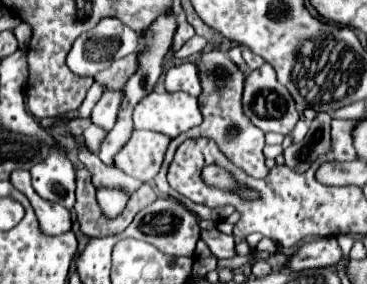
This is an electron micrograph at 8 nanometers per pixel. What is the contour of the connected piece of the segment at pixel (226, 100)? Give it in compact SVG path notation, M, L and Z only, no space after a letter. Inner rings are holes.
M215 48L215 50L209 50L209 52L201 52L201 56L195 60L195 64L197 64L199 78L201 78L201 88L203 88L201 94L199 94L199 98L197 98L197 100L199 100L199 106L201 106L203 122L201 122L201 126L197 126L197 128L193 128L193 130L187 130L185 134L179 134L177 138L171 140L171 144L169 144L169 148L167 148L167 154L165 154L165 160L163 160L163 166L161 166L161 172L159 172L157 178L155 178L155 186L157 186L163 194L167 194L167 196L171 196L171 198L175 198L175 200L181 200L198 218L206 220L211 214L216 214L217 210L210 209L205 205L193 204L193 202L189 202L185 196L179 196L173 188L169 188L167 178L165 178L167 166L169 166L169 162L173 160L173 154L175 154L177 146L179 146L183 140L193 138L193 136L207 136L207 138L215 140L217 146L219 146L219 150L221 150L227 158L231 158L233 164L241 166L247 174L251 174L251 176L255 176L255 178L265 178L265 176L269 174L269 168L265 166L265 156L263 156L265 134L263 134L257 126L253 126L251 120L249 120L249 118L243 114L243 110L241 110L241 94L243 94L243 82L245 82L243 70L239 70L239 68L235 66L235 62L231 62L231 58L227 56L227 52L217 50L217 48Z

